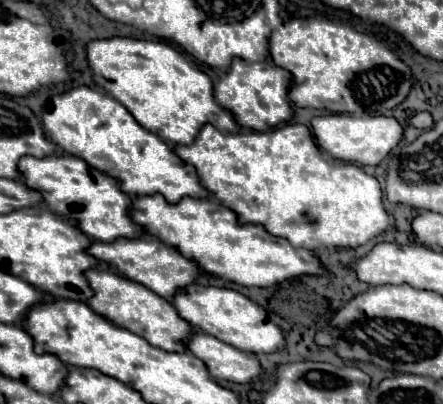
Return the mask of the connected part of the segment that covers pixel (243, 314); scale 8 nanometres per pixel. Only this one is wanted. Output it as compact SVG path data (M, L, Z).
M190 284L188 288L178 290L172 304L186 322L238 350L252 354L272 354L286 346L282 328L268 318L266 310L236 290Z

